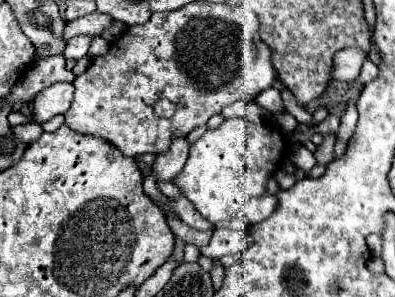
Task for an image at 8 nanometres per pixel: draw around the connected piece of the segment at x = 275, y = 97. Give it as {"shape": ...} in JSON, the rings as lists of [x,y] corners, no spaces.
{"shape":[[[270,88],[268,92],[264,92],[260,98],[254,98],[256,104],[260,104],[262,108],[266,108],[268,112],[272,114],[278,114],[278,112],[286,112],[284,108],[284,102],[282,102],[282,96],[276,88]]]}

